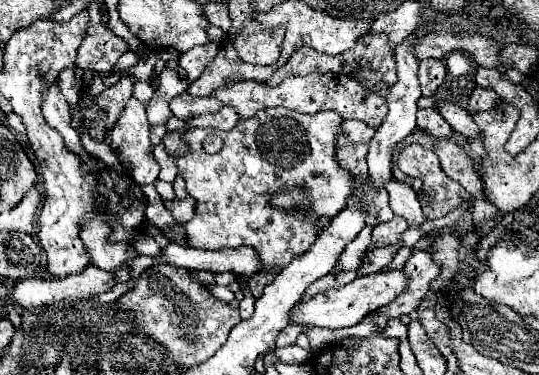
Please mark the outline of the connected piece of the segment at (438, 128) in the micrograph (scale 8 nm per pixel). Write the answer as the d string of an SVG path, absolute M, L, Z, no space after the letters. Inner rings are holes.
M432 108L418 110L418 128L424 128L428 134L436 138L450 138L452 134L450 126L446 126L446 122L442 122L442 116Z

